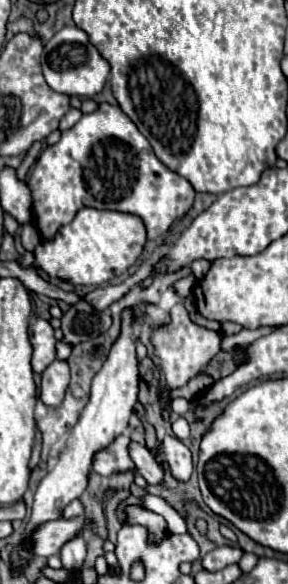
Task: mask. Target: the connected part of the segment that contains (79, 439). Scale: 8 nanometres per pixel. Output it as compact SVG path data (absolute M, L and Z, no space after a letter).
M125 308L121 314L121 334L113 342L107 360L103 362L101 370L95 374L93 384L91 384L91 398L87 406L83 408L83 416L73 428L71 436L67 438L63 450L59 452L59 462L55 468L41 480L37 492L35 492L35 502L33 502L33 512L29 526L25 530L25 538L29 536L29 530L41 522L57 520L61 518L61 510L75 498L81 496L81 492L87 488L87 476L89 476L89 466L91 458L97 450L109 446L115 436L125 432L129 418L133 414L133 406L137 402L137 384L139 384L139 370L137 370L137 338L133 338L133 324L135 324L135 314L131 308Z

